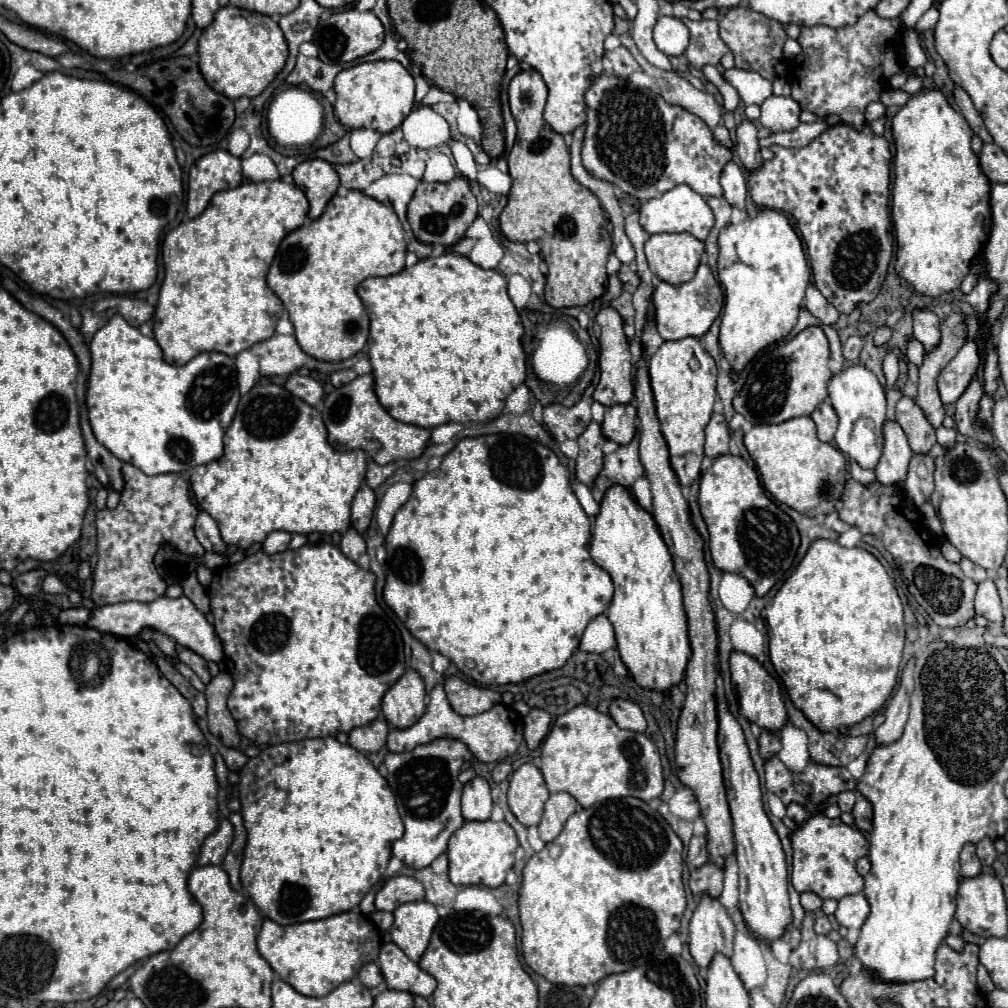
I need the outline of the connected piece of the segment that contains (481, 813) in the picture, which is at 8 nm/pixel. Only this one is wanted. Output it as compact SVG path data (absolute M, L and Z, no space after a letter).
M474 777L464 785L462 791L462 815L466 821L486 821L490 819L490 811L490 785L484 777Z

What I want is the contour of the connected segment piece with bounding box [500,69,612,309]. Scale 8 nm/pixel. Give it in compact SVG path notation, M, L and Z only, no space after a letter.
M528 69L518 73L508 87L508 99L512 115L518 125L518 139L508 155L508 169L512 177L512 189L508 195L508 205L500 215L500 229L508 241L536 241L540 245L540 253L548 265L546 277L546 303L550 307L574 307L588 305L598 299L606 291L606 261L612 251L612 239L604 225L602 205L600 201L582 187L570 173L570 151L564 143L564 137L554 133L552 127L544 121L542 111L546 105L546 85L538 71Z

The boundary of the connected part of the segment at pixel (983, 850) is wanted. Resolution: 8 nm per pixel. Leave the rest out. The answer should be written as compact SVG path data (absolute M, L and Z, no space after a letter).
M982 839L978 845L976 845L976 855L978 855L978 859L980 859L980 863L984 865L984 867L992 867L992 863L996 861L996 849L994 849L994 845L992 845L992 841L990 839Z

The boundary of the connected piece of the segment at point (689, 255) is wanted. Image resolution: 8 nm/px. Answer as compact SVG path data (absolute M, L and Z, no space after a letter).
M660 233L646 241L650 271L670 285L686 283L694 277L704 243L690 233Z

